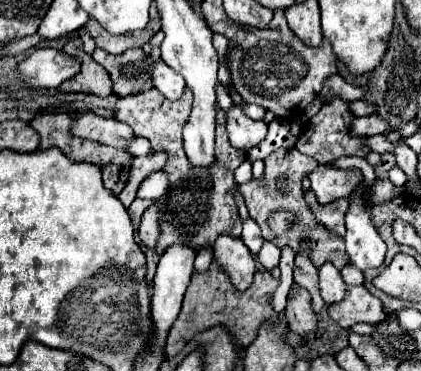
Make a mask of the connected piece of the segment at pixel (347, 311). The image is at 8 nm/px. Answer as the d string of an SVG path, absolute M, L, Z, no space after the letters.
M363 285L347 287L347 295L343 301L329 305L329 317L339 323L343 329L353 327L355 323L379 325L385 321L381 299L373 297Z

